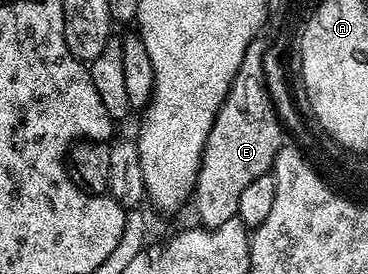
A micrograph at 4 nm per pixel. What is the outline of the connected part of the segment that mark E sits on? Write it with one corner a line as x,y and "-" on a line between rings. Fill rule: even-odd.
255,40
244,52
244,60
232,80
226,102
220,108
206,141
202,167
198,170
192,195
192,206
194,202
194,210
203,227
213,228
238,217
238,205
244,188
248,188
256,176
273,171
278,151
284,145
284,127
278,120
274,102
266,87
266,48
265,41

